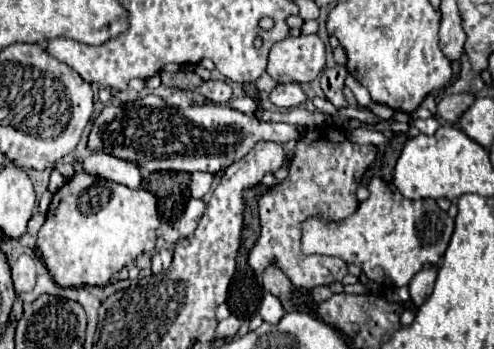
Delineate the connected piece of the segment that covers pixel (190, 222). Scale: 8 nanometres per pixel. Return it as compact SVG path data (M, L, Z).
M190 198L188 200L188 206L186 206L182 218L178 220L178 230L180 230L182 238L186 238L186 236L190 236L190 232L194 232L204 208L206 208L204 200L200 200L200 198Z

